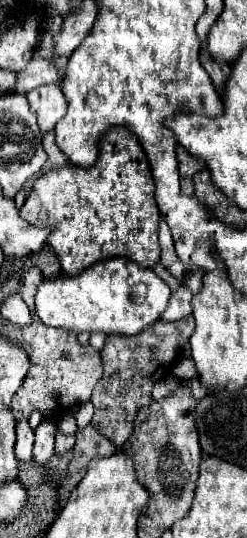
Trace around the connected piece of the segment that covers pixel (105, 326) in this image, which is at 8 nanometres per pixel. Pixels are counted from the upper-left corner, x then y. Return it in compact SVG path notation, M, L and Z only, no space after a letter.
M110 257L102 259L82 273L68 277L58 275L54 279L44 279L36 291L36 315L42 323L50 327L64 327L76 333L82 331L104 331L104 333L120 333L120 335L136 335L146 325L160 319L170 299L170 287L148 267L140 267L126 257Z

